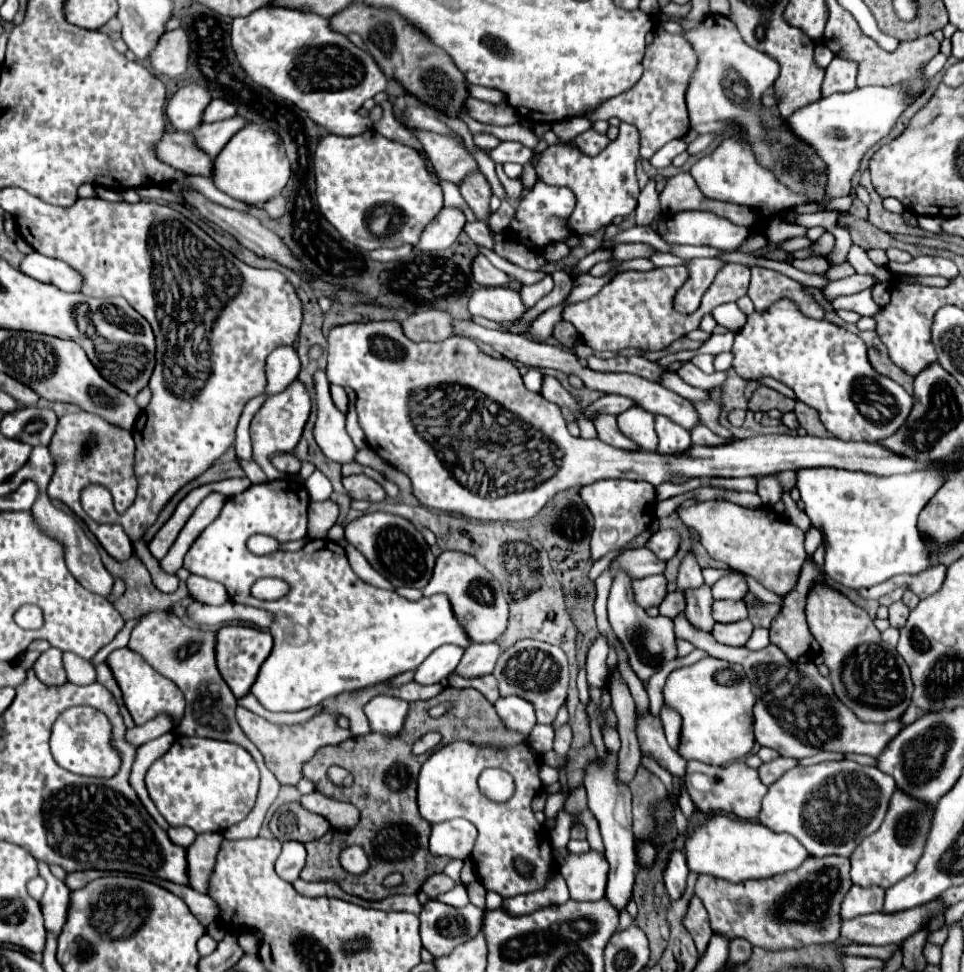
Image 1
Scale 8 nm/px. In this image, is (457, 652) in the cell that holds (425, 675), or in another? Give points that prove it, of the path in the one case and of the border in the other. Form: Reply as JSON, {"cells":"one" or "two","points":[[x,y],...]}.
{"cells":"one","points":[[425,674]]}

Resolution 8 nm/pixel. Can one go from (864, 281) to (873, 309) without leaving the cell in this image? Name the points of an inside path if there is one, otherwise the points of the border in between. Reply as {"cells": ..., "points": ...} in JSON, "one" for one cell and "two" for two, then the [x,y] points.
{"cells":"two","points":[[830,301],[834,300],[835,296],[853,295],[856,293],[861,293],[866,289],[874,288]]}

